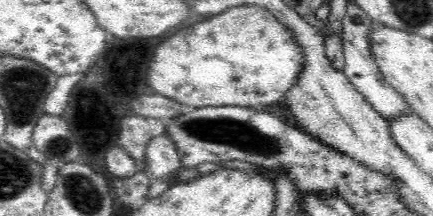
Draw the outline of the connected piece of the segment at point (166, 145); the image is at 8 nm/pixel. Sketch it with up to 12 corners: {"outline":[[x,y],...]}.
{"outline":[[170,135],[152,137],[143,172],[151,179],[171,177],[182,169]]}

